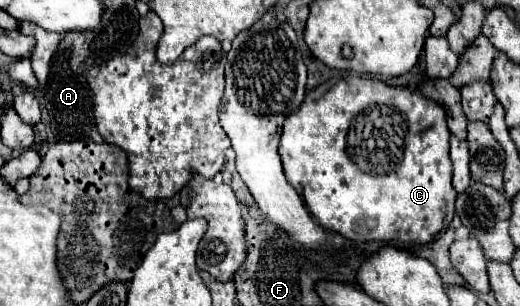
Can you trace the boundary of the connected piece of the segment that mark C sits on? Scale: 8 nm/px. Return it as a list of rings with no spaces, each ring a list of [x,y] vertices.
[[[346,76],[328,80],[306,94],[302,106],[284,122],[278,152],[286,180],[298,184],[298,192],[320,226],[352,242],[402,240],[428,244],[454,218],[456,190],[452,188],[450,137],[446,112],[436,102],[374,78]]]

